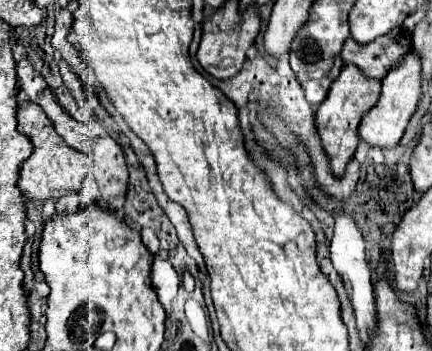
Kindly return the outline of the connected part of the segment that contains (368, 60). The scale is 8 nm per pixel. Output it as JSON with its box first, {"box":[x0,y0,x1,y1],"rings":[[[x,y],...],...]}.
{"box":[341,27,411,79],"rings":[[[397,27],[391,33],[371,41],[371,45],[355,45],[355,41],[349,37],[345,41],[341,57],[345,63],[355,63],[369,77],[383,79],[387,71],[395,63],[399,63],[409,49],[411,33],[405,31],[403,27]]]}

